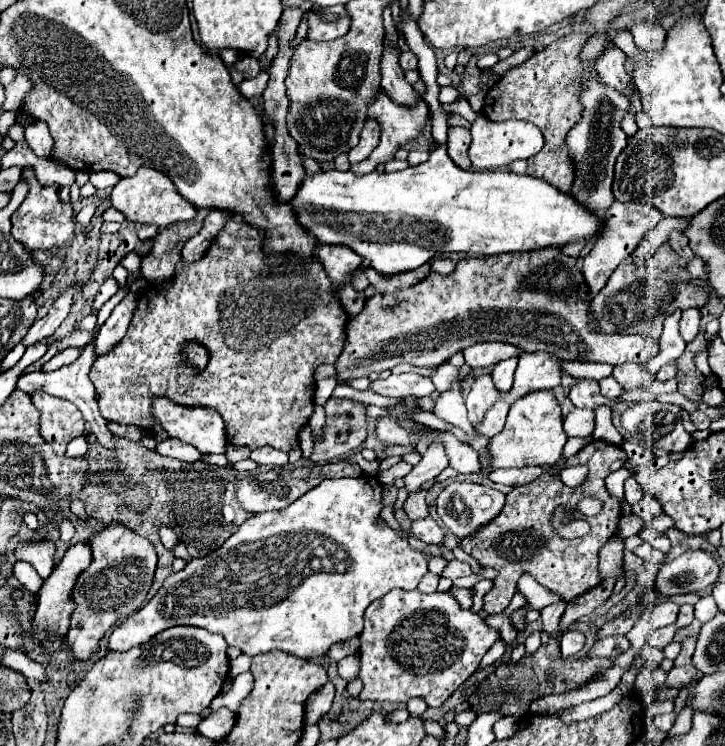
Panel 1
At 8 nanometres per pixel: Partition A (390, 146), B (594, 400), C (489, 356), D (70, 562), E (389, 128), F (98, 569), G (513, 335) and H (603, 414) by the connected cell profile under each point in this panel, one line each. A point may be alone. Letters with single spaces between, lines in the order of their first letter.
A E
B
C
D
F
G
H

